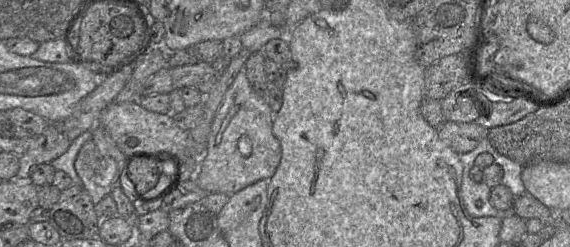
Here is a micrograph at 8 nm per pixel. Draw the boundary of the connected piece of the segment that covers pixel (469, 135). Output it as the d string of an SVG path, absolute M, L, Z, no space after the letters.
M445 121L436 129L439 138L457 153L473 150L482 139L487 137L489 130L475 121Z

